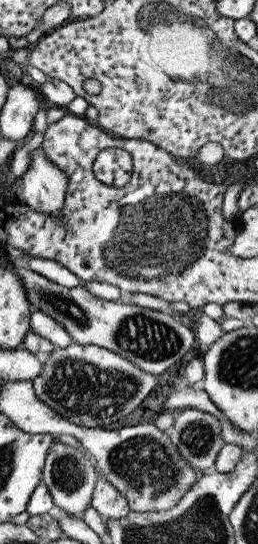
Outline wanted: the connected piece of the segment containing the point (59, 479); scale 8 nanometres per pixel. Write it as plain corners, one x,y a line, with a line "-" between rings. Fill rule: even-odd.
62,442
51,443
44,459
44,465
42,465
42,483
46,486
45,488
48,490
56,510
82,519
84,510
91,506
91,497
96,480
96,471
94,471
94,466
88,456
82,455
76,447

